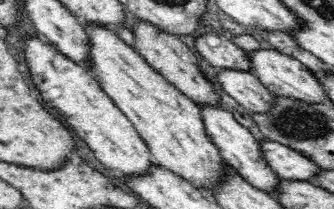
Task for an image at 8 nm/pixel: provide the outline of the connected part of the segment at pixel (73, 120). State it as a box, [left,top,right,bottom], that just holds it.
[24,35,153,178]

